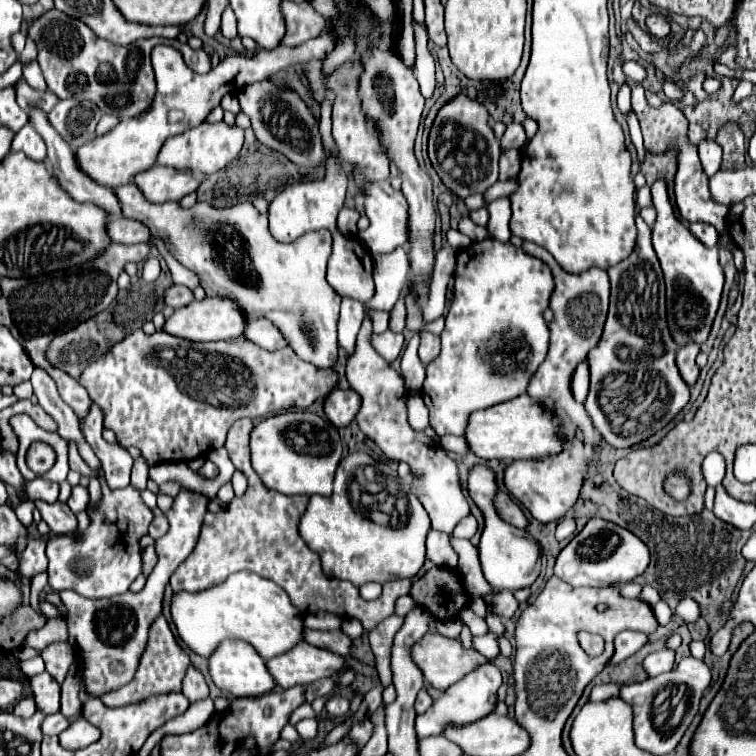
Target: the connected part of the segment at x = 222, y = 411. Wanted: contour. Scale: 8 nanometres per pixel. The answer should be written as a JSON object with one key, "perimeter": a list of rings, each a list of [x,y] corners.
{"perimeter":[[[135,329],[129,337],[111,345],[99,359],[91,361],[81,371],[79,383],[103,411],[103,427],[115,433],[117,443],[121,447],[139,447],[147,465],[159,465],[179,461],[181,457],[183,463],[189,463],[199,455],[203,457],[209,451],[223,447],[229,427],[241,417],[265,417],[277,411],[307,409],[315,399],[325,397],[335,389],[337,375],[331,369],[319,369],[301,361],[289,347],[271,353],[253,345],[245,337],[193,343],[163,331],[147,335],[143,329]]]}

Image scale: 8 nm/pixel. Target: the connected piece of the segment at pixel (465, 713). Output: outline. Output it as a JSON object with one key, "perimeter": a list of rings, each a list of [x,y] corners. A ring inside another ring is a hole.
{"perimeter":[[[481,663],[477,665],[471,673],[467,673],[461,681],[457,681],[455,685],[451,685],[441,699],[437,699],[431,709],[423,715],[417,715],[415,721],[415,729],[417,729],[417,737],[429,737],[429,735],[441,735],[445,725],[449,723],[471,723],[477,721],[479,717],[485,717],[487,713],[491,713],[495,709],[497,703],[497,689],[501,687],[501,671],[493,665],[493,663]]]}

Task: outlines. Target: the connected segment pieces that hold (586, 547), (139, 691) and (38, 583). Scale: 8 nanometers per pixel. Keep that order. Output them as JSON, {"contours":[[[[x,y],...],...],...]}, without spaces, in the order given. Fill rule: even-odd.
{"contours":[[[[589,519],[589,523],[567,543],[555,561],[555,575],[573,587],[611,587],[625,585],[639,577],[649,565],[649,549],[631,531],[605,521]]],[[[157,617],[151,627],[149,627],[149,639],[147,639],[147,647],[139,659],[139,665],[137,665],[137,671],[135,671],[135,677],[119,687],[119,689],[113,689],[105,695],[101,695],[101,701],[107,705],[107,707],[123,707],[123,705],[131,705],[131,703],[139,703],[143,701],[145,697],[153,697],[153,695],[165,695],[165,693],[181,693],[181,685],[183,685],[183,677],[189,669],[191,661],[189,661],[189,655],[177,645],[165,617]]],[[[43,571],[43,573],[39,573],[31,579],[31,603],[33,603],[35,609],[37,609],[37,603],[39,603],[39,593],[45,585],[47,585],[47,571]]]]}

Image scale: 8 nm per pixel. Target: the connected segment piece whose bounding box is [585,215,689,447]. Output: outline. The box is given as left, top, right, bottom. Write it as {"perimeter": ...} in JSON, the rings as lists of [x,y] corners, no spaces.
{"perimeter":[[[639,215],[635,221],[637,221],[637,231],[639,231],[635,251],[625,261],[621,261],[619,265],[607,271],[611,277],[611,305],[609,305],[603,335],[599,343],[587,355],[591,383],[589,383],[589,395],[585,401],[585,409],[593,421],[593,427],[613,447],[629,447],[629,445],[635,445],[647,439],[649,435],[665,427],[689,401],[689,387],[685,387],[685,381],[681,379],[681,373],[675,365],[675,353],[679,345],[673,341],[669,325],[667,325],[665,281],[663,281],[657,255],[655,251],[651,251],[653,249],[651,229],[649,225],[645,225],[645,221]]]}

